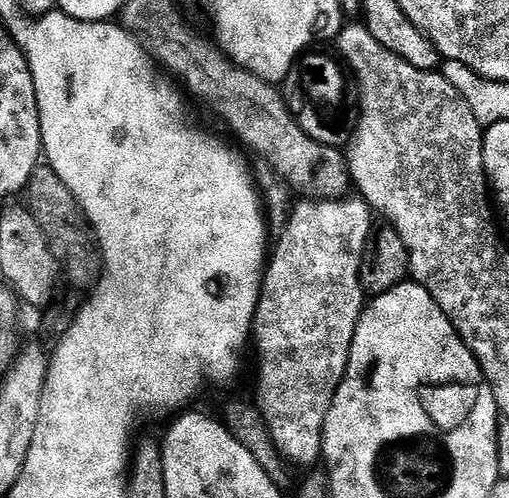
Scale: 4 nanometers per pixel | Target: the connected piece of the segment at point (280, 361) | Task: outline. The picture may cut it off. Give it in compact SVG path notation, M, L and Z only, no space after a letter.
M310 198L307 204L299 206L295 212L289 215L285 223L286 233L282 236L282 241L278 244L278 249L273 249L272 257L269 259L268 267L264 272L262 282L262 299L258 301L258 315L256 317L256 338L262 341L262 350L266 354L266 362L262 370L262 381L258 384L257 407L263 416L266 417L267 427L272 430L271 435L278 445L279 451L287 458L294 458L300 464L307 466L317 465L323 459L322 438L326 434L326 419L328 410L334 401L336 390L346 373L346 367L350 361L350 351L352 350L352 338L356 334L356 326L362 317L362 310L368 303L368 293L362 286L362 261L366 254L366 245L370 242L372 223L372 209L365 199L342 200L346 198Z

